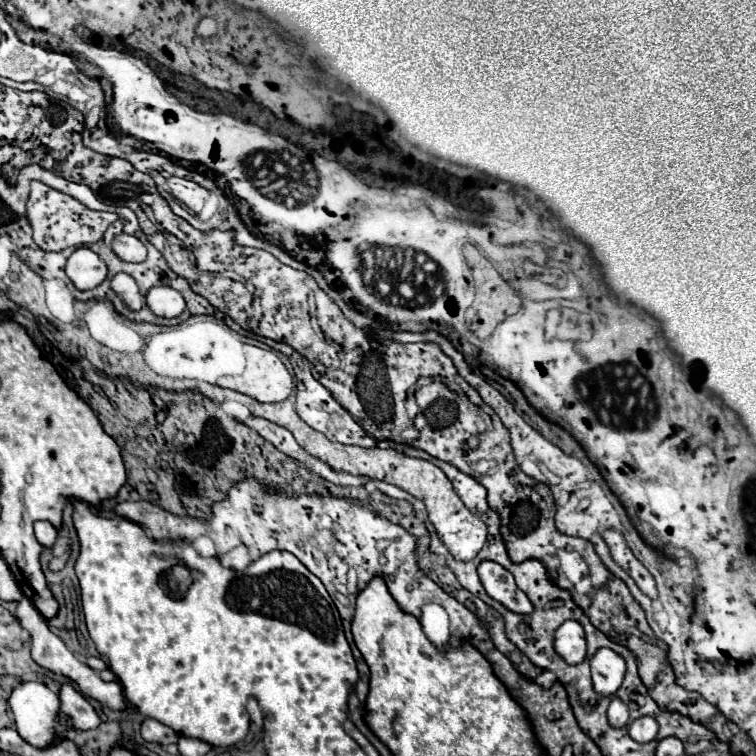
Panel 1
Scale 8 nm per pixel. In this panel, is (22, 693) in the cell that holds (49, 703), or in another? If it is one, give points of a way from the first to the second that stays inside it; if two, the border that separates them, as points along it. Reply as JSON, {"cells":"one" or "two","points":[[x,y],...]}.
{"cells":"one","points":[[36,697]]}

